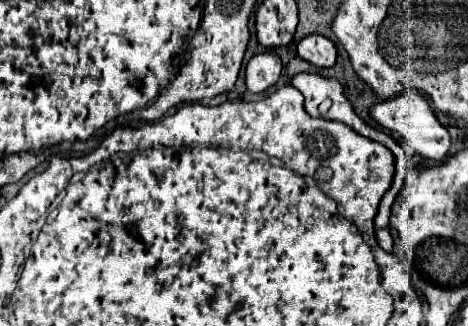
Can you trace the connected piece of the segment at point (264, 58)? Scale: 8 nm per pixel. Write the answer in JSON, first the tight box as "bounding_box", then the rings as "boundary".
{"bounding_box":[246,52,282,92],"boundary":[[[262,52],[250,58],[246,64],[246,86],[250,92],[264,92],[280,78],[282,62],[274,52]]]}

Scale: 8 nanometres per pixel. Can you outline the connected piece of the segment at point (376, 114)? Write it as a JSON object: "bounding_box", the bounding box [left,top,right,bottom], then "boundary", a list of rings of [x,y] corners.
{"bounding_box":[370,88,450,162],"boundary":[[[414,88],[398,94],[396,98],[388,98],[388,100],[382,100],[382,102],[370,106],[370,116],[384,130],[398,132],[414,148],[414,152],[424,156],[424,158],[440,162],[448,154],[448,148],[450,148],[450,134],[448,134],[448,130],[438,122],[436,114],[432,112],[430,104],[426,102],[426,98],[418,90],[414,90]]]}

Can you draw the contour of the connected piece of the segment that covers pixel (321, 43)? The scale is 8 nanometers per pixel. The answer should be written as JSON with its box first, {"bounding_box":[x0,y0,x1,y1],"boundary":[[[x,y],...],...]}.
{"bounding_box":[298,34,336,68],"boundary":[[[310,34],[298,42],[298,56],[318,68],[330,68],[336,62],[336,46],[322,34]]]}

